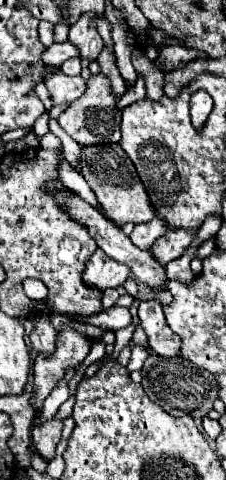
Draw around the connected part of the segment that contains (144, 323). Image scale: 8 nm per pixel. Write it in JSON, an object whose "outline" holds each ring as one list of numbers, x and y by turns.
{"outline":[[160,300,142,302,138,308,138,318,140,318,140,326,148,336,150,348,158,356,172,358,180,354,180,338,176,338,176,334,172,334,170,326,166,324]]}

